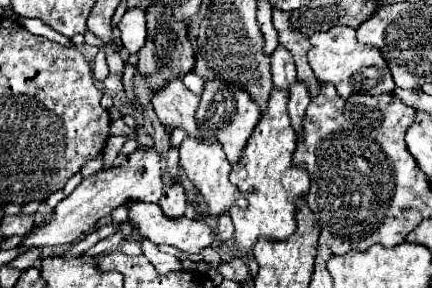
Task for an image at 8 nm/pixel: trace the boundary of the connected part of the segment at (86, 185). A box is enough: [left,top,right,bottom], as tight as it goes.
[18,147,162,249]

